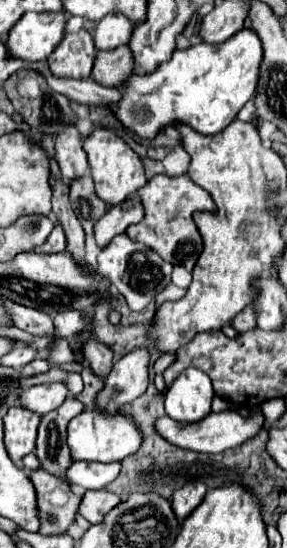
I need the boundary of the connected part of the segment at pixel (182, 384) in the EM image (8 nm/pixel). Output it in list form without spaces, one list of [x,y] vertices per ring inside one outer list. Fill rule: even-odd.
[[[195,367],[185,369],[165,391],[165,411],[175,421],[201,421],[211,411],[211,401],[211,379]]]

